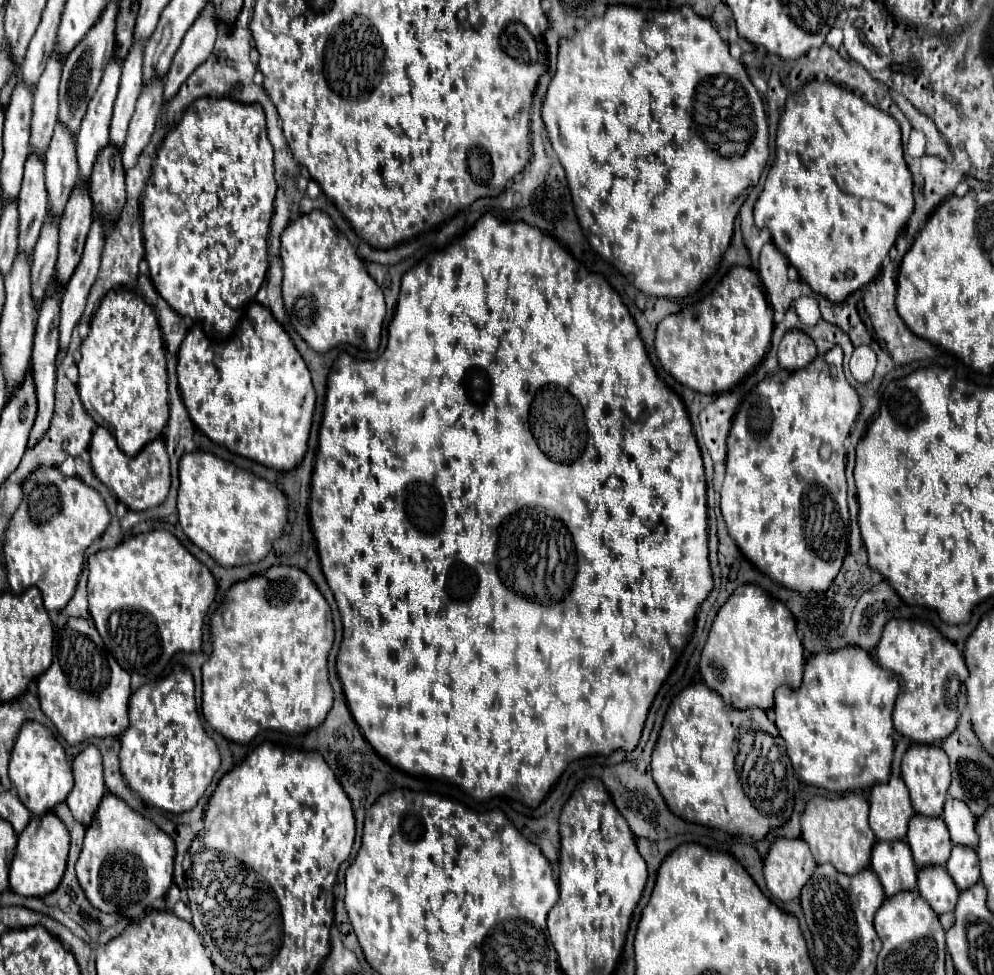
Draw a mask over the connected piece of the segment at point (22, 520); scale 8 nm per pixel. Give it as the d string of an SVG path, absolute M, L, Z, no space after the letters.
M36 467L30 479L22 483L22 503L16 515L12 517L6 529L6 543L4 543L4 565L8 573L8 583L14 593L22 593L28 587L38 587L44 599L44 607L48 611L60 611L72 599L78 575L84 563L84 551L90 543L104 533L110 523L110 513L104 507L104 499L92 491L86 483L80 483L76 477L66 477L58 467Z

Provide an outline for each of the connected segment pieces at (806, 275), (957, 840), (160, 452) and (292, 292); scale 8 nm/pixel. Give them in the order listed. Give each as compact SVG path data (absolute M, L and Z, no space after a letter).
M810 81L806 85L802 85L798 91L790 93L786 99L786 107L784 113L780 117L780 125L778 125L778 135L776 135L776 159L772 169L768 171L764 189L754 205L754 221L760 229L768 229L772 233L772 241L776 243L776 247L786 255L786 259L798 269L800 277L812 287L814 293L834 301L834 303L842 303L850 293L858 291L864 287L864 283L870 283L876 277L876 271L882 267L882 261L888 257L890 247L896 241L898 231L906 225L908 217L914 211L914 197L912 197L912 175L904 163L902 157L902 143L900 143L900 127L898 123L884 111L868 105L862 97L854 95L852 89L848 87L840 87L836 83L830 81Z
M948 797L944 803L944 821L950 831L952 843L954 845L966 845L966 847L976 847L978 845L978 835L974 831L976 817L972 811L968 811L966 803L960 803L960 799Z
M96 427L94 435L92 435L92 441L90 441L90 463L92 463L92 469L94 469L96 477L118 497L118 501L122 501L132 511L142 511L142 509L148 509L148 507L156 507L168 495L170 463L168 463L168 455L164 451L164 441L162 439L154 439L138 455L128 457L118 449L116 439L108 429Z
M324 211L300 215L284 229L280 243L284 307L300 337L318 353L326 353L340 343L366 343L368 351L378 349L386 313L384 295L330 215Z

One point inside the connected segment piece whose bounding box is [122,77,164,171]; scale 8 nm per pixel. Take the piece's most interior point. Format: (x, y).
(151, 101)

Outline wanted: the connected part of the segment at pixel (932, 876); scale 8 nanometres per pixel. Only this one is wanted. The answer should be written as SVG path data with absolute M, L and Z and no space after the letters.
M922 867L918 869L918 893L928 901L934 913L954 911L958 899L958 887L944 867Z

